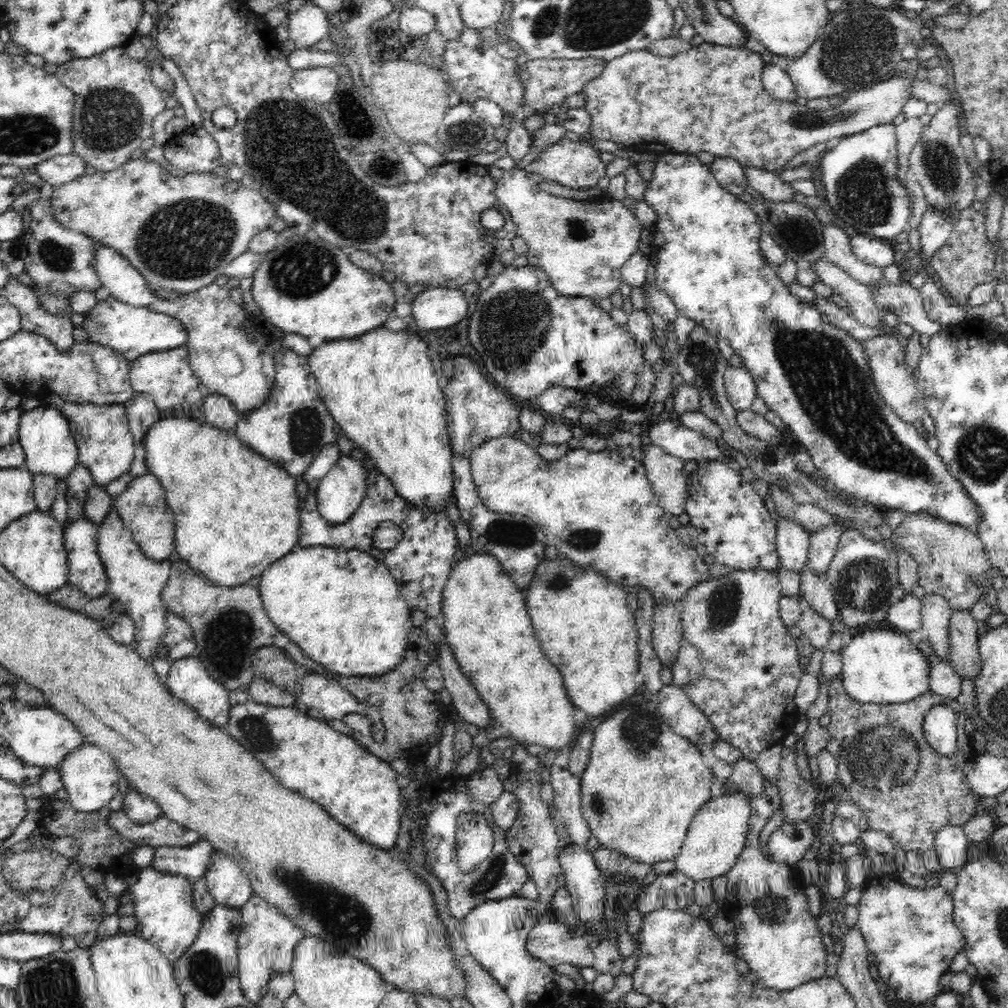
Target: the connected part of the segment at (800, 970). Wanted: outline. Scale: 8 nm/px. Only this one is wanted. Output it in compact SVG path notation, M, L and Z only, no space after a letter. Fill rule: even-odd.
M765 778L765 790L760 797L748 797L751 803L752 815L748 822L748 833L745 840L743 852L738 856L738 860L727 877L730 882L734 880L738 886L738 918L733 920L736 926L736 942L734 944L734 954L736 958L743 958L749 966L750 972L755 974L762 987L778 991L787 991L800 986L805 982L816 980L826 976L826 947L822 942L824 934L818 928L817 918L810 913L810 902L808 895L798 884L799 875L795 869L775 862L768 855L760 851L759 835L763 827L769 822L776 810L781 809L781 797L779 788Z

